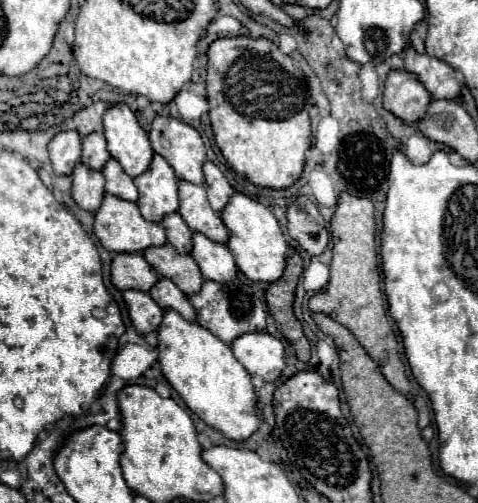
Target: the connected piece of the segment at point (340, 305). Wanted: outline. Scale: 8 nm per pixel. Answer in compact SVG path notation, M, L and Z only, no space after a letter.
M341 192L335 214L331 218L331 236L333 236L333 258L329 266L329 284L325 290L313 294L309 298L309 310L323 312L349 328L365 352L379 364L385 380L399 388L403 396L409 396L411 384L405 376L405 366L399 358L397 338L391 328L391 320L387 316L383 294L381 294L381 278L377 270L377 250L375 250L375 216L373 202L367 198L357 198L349 192Z

